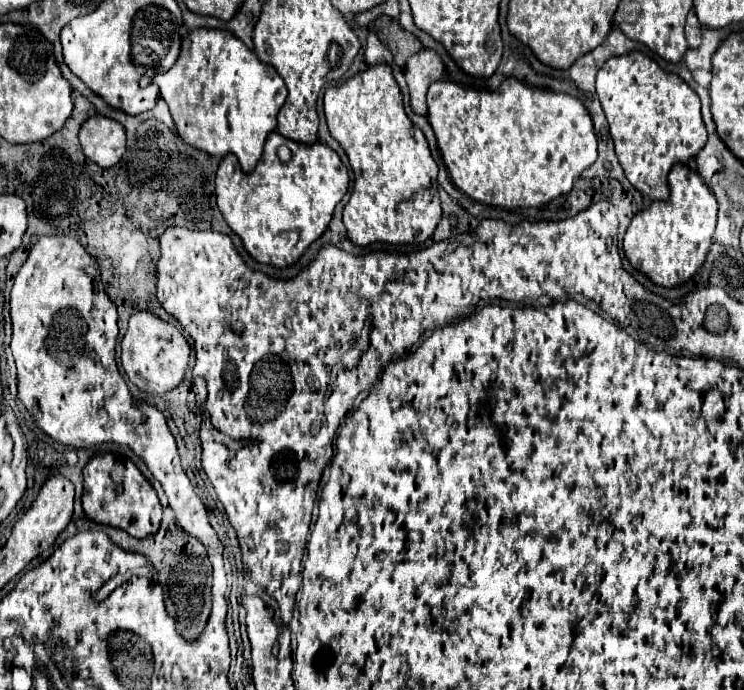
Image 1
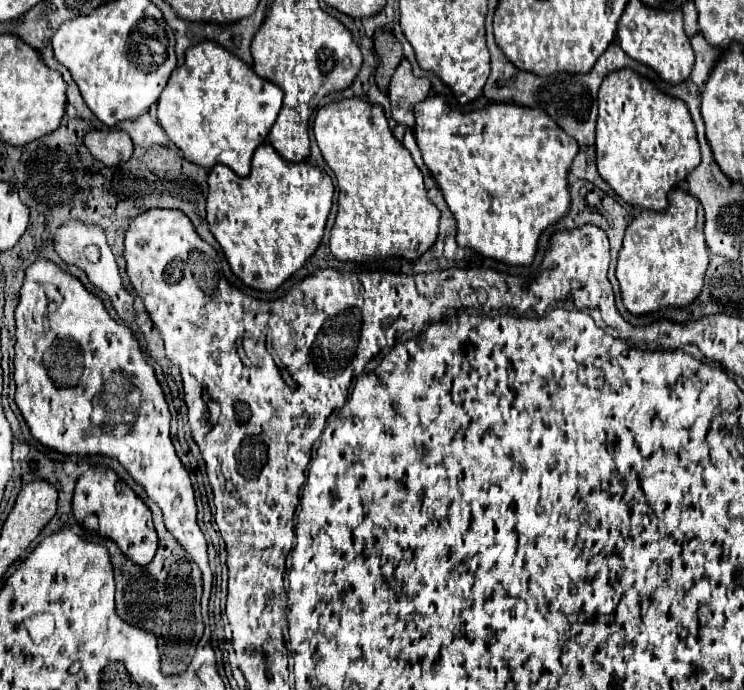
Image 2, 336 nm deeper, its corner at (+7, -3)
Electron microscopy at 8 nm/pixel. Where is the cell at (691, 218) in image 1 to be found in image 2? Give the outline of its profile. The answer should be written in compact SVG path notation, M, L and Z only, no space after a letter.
M672 190L668 200L670 200L670 206L666 212L642 210L642 214L636 216L626 228L624 246L618 256L616 278L620 282L622 302L630 314L642 316L642 314L652 314L660 308L682 308L692 304L702 292L704 272L708 268L708 248L706 248L704 232L702 232L702 222L704 222L702 204L698 204L694 196L682 190Z

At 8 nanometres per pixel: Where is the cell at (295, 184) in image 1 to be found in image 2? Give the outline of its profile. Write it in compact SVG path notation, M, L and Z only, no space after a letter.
M260 144L252 158L252 172L248 178L236 176L228 166L214 166L208 176L208 198L206 198L206 220L208 228L222 246L222 252L230 264L230 270L250 288L276 290L280 288L304 262L316 252L326 220L332 208L334 184L326 172L312 166L310 162L288 162L278 156L270 144Z

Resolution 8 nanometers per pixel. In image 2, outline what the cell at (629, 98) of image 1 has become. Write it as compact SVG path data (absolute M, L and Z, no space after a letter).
M618 70L602 82L598 110L596 166L604 182L632 206L666 210L668 192L700 164L700 146L686 104L662 94L636 72Z

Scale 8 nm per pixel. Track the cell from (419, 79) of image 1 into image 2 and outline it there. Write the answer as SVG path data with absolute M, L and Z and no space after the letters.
M404 58L402 64L396 68L390 80L390 86L388 86L392 118L402 126L412 128L414 126L414 106L426 100L428 92L430 92L430 80L416 78L412 74L410 62Z

